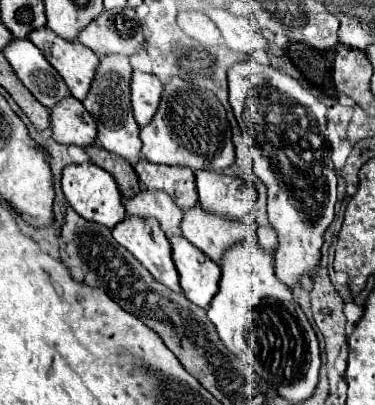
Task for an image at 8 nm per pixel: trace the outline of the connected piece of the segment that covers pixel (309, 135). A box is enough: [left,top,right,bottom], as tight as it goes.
[228,61,336,291]

